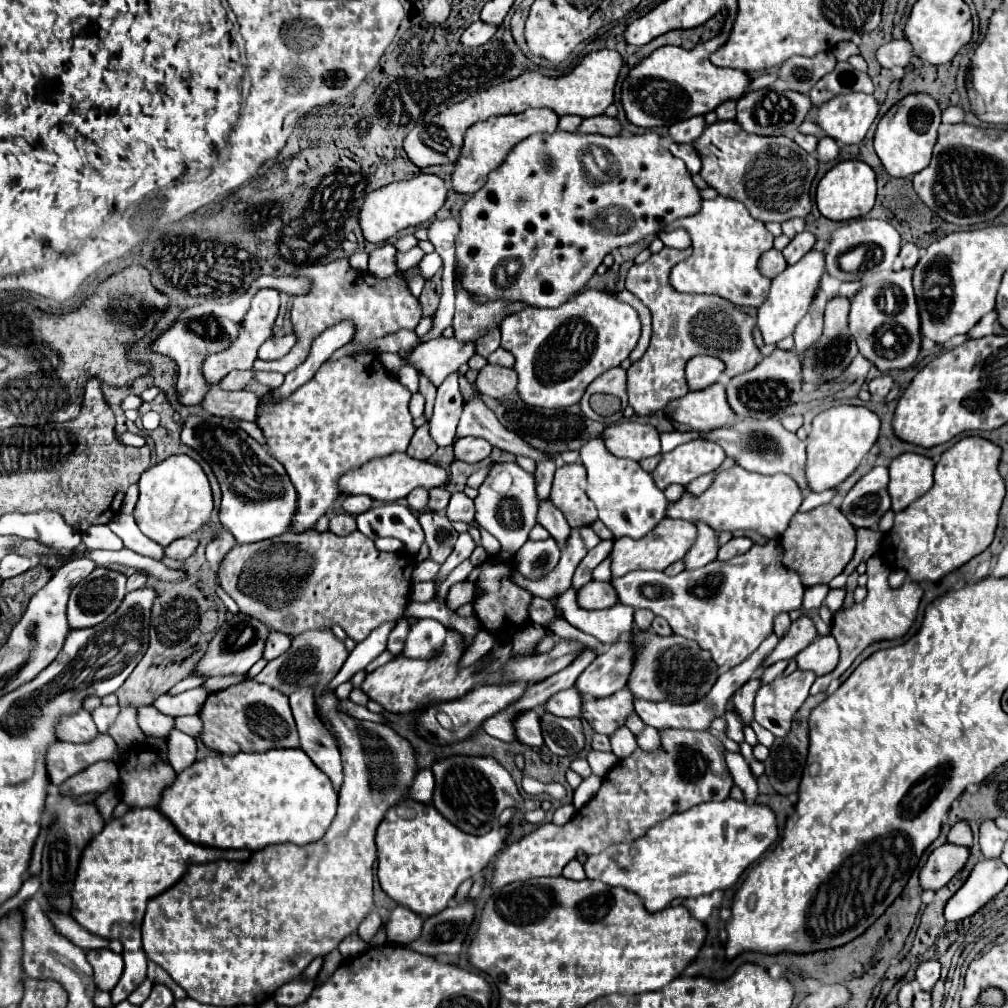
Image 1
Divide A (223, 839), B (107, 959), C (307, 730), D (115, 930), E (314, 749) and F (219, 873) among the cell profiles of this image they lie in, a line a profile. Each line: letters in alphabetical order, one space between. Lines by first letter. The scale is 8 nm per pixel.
A
B
C E
D
F

